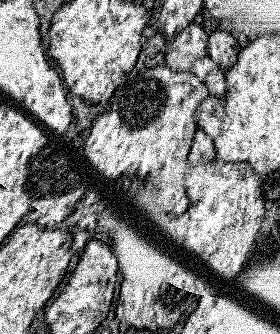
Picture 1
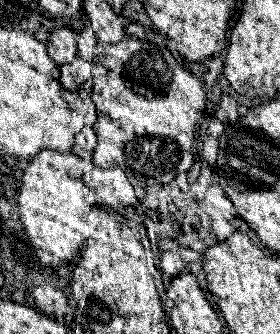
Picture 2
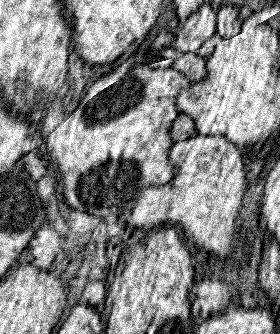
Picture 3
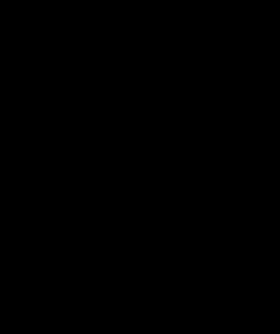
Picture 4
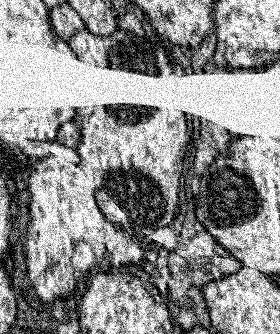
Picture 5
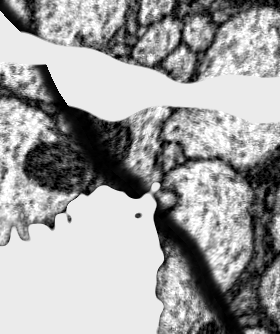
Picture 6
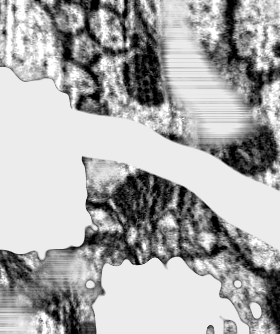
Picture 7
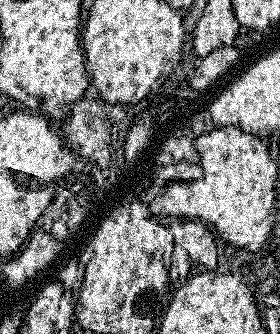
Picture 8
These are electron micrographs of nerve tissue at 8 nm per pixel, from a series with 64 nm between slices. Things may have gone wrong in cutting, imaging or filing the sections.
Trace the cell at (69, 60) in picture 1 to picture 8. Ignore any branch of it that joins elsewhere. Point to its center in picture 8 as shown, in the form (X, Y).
(134, 38)

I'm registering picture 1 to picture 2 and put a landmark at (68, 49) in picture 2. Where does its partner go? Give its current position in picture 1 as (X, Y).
(217, 52)

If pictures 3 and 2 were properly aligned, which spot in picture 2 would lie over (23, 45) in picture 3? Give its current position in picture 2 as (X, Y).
(272, 41)

